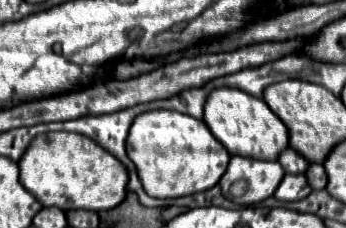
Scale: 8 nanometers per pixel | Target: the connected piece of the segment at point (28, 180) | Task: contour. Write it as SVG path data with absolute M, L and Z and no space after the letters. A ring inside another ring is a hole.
M45 133L39 135L25 157L19 161L21 185L43 205L59 209L109 211L125 199L127 169L117 157L101 149L93 139L79 133Z

